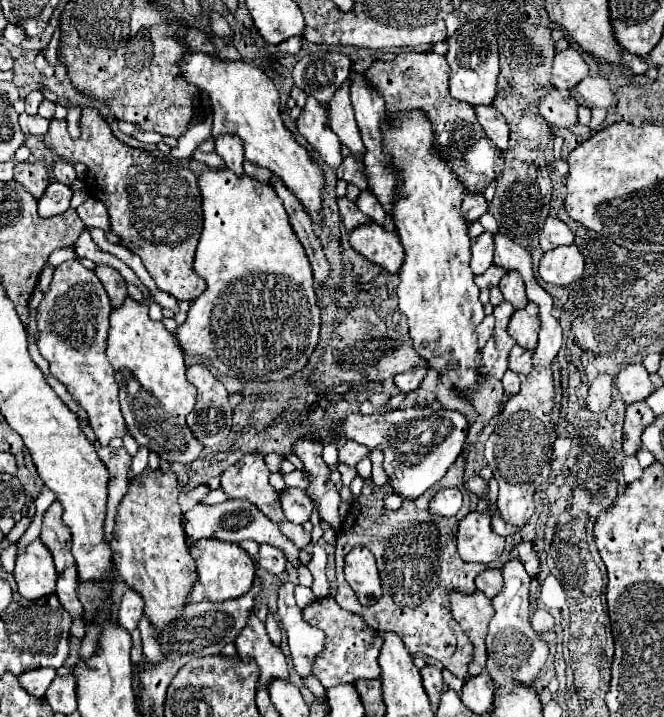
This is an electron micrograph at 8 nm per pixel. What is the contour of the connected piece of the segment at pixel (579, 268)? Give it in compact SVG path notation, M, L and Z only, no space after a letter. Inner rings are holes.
M576 245L556 247L540 259L538 273L550 285L568 285L584 271L584 257Z

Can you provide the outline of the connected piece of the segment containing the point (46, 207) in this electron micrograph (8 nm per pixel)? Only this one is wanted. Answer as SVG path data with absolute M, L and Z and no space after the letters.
M58 181L50 183L44 197L38 201L40 217L48 219L48 217L64 213L70 207L70 199L72 199L72 191L68 185L60 185Z

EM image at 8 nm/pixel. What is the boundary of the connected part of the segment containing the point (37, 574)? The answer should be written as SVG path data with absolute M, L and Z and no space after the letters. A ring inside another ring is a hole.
M36 539L16 557L14 579L18 593L26 599L40 599L56 589L56 569L48 547Z

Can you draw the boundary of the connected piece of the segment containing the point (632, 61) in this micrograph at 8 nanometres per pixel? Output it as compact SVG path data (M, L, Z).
M622 51L622 57L624 57L624 61L628 63L628 67L630 67L630 73L634 73L634 75L642 75L642 73L646 73L646 69L648 69L648 63L646 63L642 57L630 55L630 53L626 53L626 51Z

